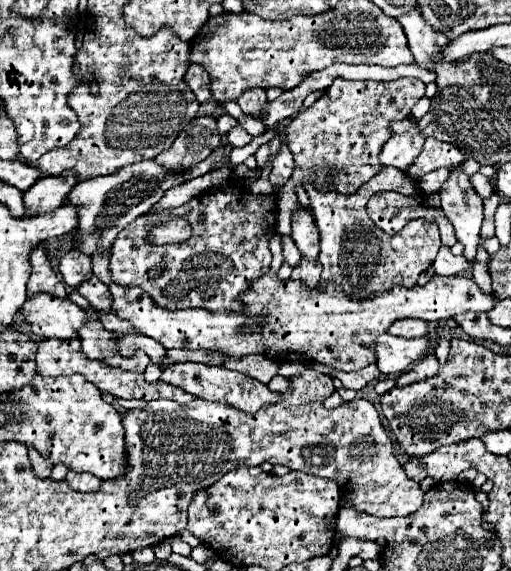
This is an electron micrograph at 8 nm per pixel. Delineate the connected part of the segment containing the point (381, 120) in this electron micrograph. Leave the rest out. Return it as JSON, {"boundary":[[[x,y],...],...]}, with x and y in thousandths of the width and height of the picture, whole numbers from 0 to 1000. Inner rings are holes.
{"boundary":[[[654,138],[654,145],[634,159],[634,166],[603,191],[591,191],[560,219],[560,250],[575,268],[575,303],[568,317],[548,327],[544,338],[544,380],[540,408],[568,412],[568,384],[579,363],[575,324],[591,324],[591,313],[607,306],[622,327],[638,327],[638,306],[654,299],[654,331],[673,342],[697,338],[712,320],[740,306],[751,289],[740,271],[748,254],[763,240],[759,215],[767,208],[791,208],[818,173],[830,170],[834,149],[822,138],[775,138],[763,145],[740,142],[677,142]]]}

